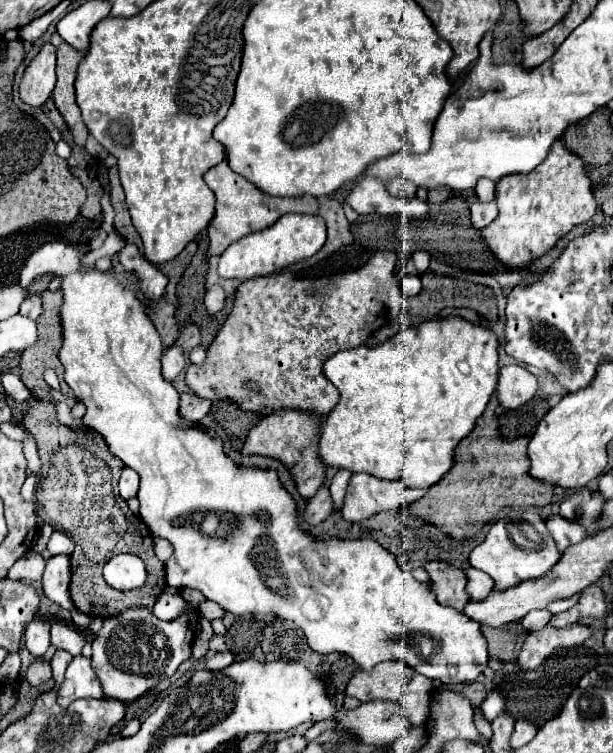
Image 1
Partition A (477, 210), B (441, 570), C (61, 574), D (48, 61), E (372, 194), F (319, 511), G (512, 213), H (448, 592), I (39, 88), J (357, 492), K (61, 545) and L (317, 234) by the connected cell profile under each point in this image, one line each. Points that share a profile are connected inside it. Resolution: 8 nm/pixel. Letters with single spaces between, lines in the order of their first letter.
A
B H
C
D I
E
F
G
J
K
L

